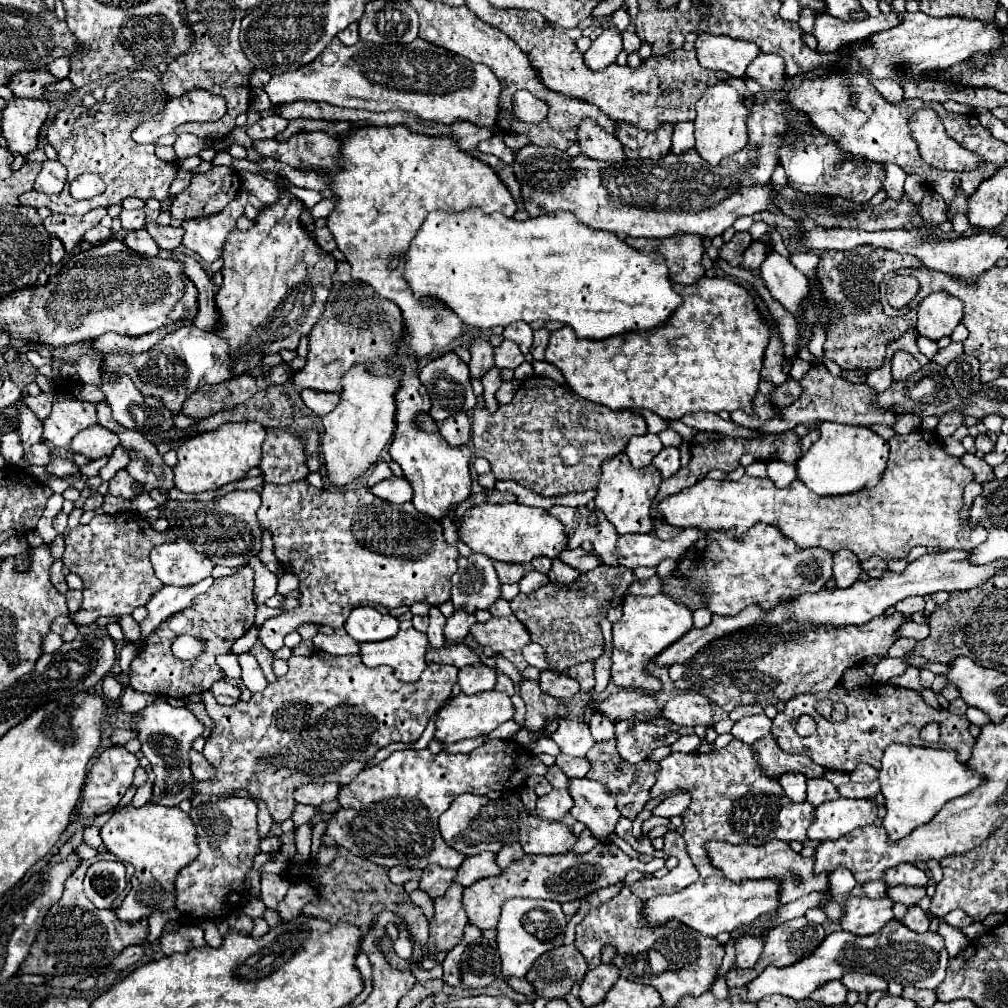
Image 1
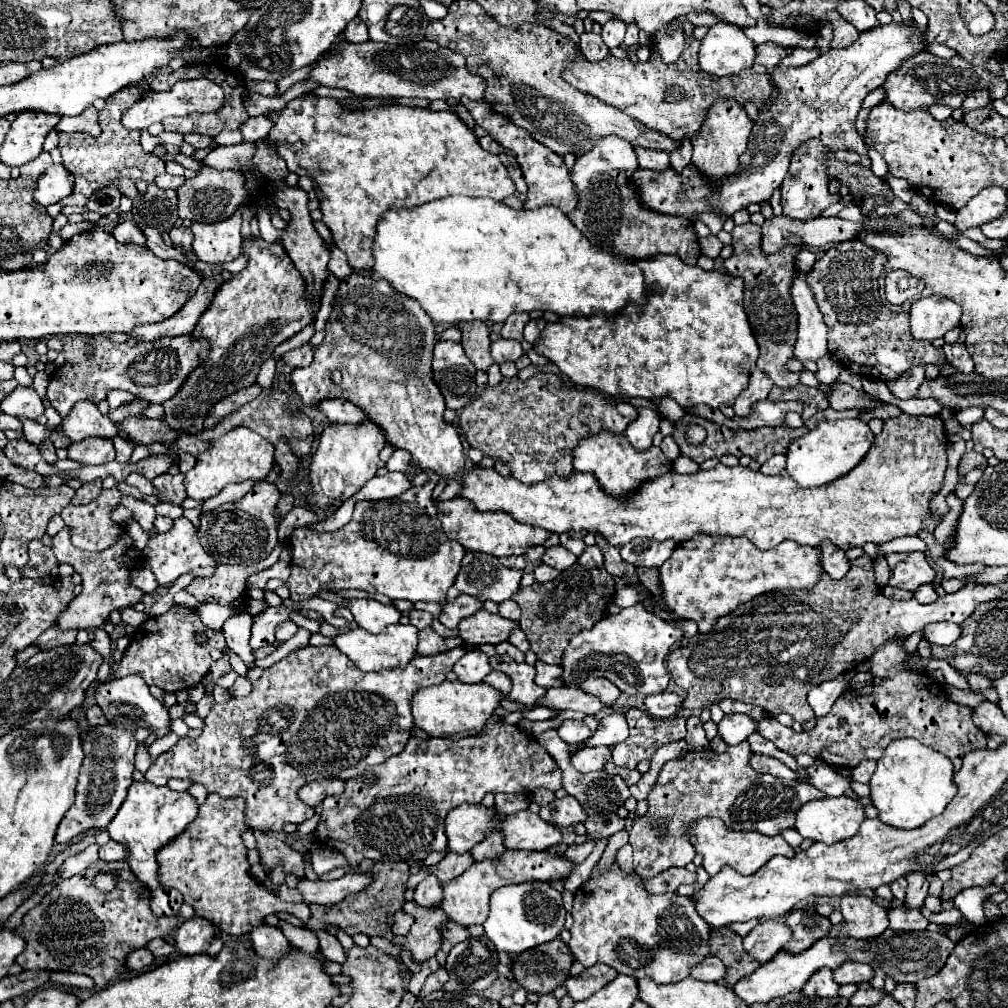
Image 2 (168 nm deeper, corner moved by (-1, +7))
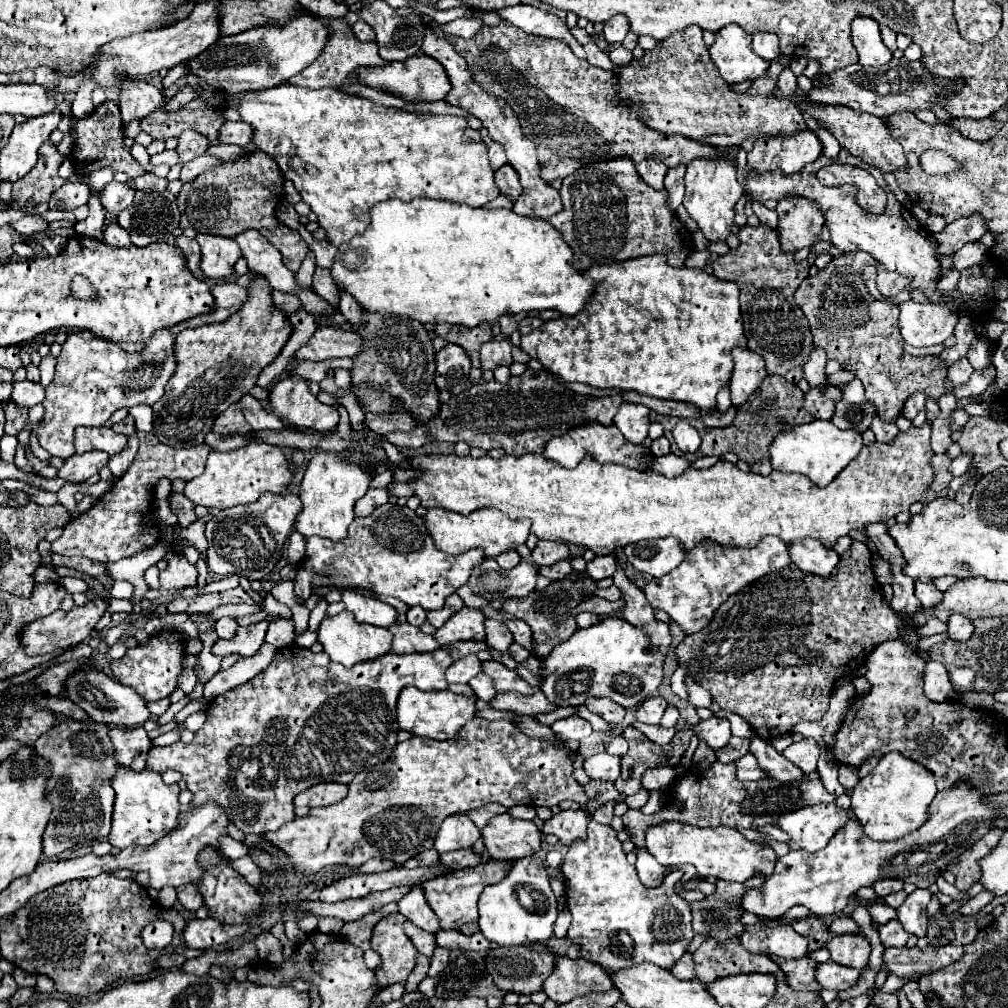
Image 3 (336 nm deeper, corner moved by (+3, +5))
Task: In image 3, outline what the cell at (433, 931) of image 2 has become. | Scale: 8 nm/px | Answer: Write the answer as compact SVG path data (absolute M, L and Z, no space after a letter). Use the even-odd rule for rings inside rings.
M394 913L380 919L372 933L372 949L380 955L380 965L374 969L376 987L386 989L392 983L404 983L416 963L416 949L402 929L404 917Z

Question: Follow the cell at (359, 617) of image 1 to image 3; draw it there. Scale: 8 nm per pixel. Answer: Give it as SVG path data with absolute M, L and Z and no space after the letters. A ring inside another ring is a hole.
M346 589L342 595L342 601L346 603L346 609L354 613L358 623L368 623L368 625L376 625L376 627L390 627L398 617L394 607L390 607L382 601L376 601L372 597L364 597L354 589Z

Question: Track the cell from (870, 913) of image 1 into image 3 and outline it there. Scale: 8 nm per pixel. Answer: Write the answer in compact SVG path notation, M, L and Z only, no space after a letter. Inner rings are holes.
M834 935L826 949L830 951L830 959L838 965L864 969L870 957L870 943L860 935Z

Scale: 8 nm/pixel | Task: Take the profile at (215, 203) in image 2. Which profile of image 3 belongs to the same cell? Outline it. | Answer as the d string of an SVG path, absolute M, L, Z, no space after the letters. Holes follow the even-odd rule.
M262 151L246 153L230 163L220 163L212 171L206 171L198 175L194 181L182 185L182 191L176 199L182 215L180 229L192 227L198 233L222 237L234 237L240 231L256 229L266 239L270 239L274 247L278 247L278 251L284 257L284 265L292 273L296 273L308 253L308 245L298 231L280 225L276 219L276 203L282 197L282 187L284 177L278 171L278 165Z

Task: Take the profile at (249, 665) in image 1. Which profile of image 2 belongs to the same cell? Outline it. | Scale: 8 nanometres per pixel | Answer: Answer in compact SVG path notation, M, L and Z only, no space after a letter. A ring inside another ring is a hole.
M250 613L234 615L222 627L228 649L232 649L248 665L248 669L252 669L254 663L256 663L254 651L248 645L248 641L250 641L250 629L252 629L252 615Z

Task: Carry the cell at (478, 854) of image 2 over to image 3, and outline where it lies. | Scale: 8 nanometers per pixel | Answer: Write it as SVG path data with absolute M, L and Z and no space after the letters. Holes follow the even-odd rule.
M472 849L462 851L450 851L440 855L440 863L448 865L450 869L464 869L464 867L476 867L482 861L480 855L476 855Z

